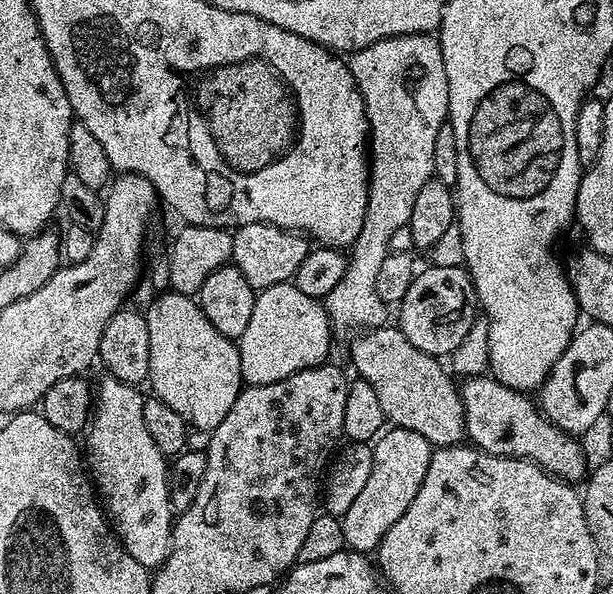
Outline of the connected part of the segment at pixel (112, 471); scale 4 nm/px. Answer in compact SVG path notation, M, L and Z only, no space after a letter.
M103 376L99 382L99 390L93 394L93 413L89 418L87 434L87 450L85 446L85 462L89 467L93 485L109 515L110 525L113 527L123 547L137 560L137 564L148 568L158 568L167 559L171 550L169 537L169 503L171 489L167 483L169 462L159 453L156 446L151 445L149 432L143 429L144 395L139 395L134 385L122 382L116 378Z

